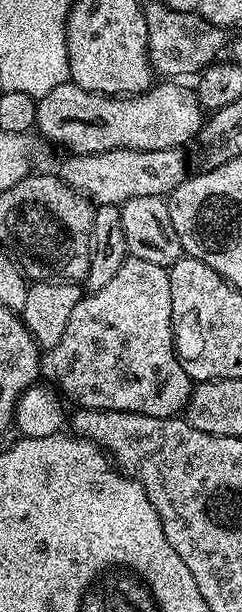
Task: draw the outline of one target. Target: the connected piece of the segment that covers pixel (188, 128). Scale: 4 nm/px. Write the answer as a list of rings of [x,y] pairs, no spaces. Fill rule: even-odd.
[[[71,80],[63,82],[37,101],[35,129],[49,143],[65,146],[68,154],[187,147],[187,142],[191,138],[193,141],[203,128],[206,111],[191,85],[179,86],[176,80],[161,82],[164,82],[161,86],[153,84],[145,94],[131,96],[99,94],[75,86]]]

